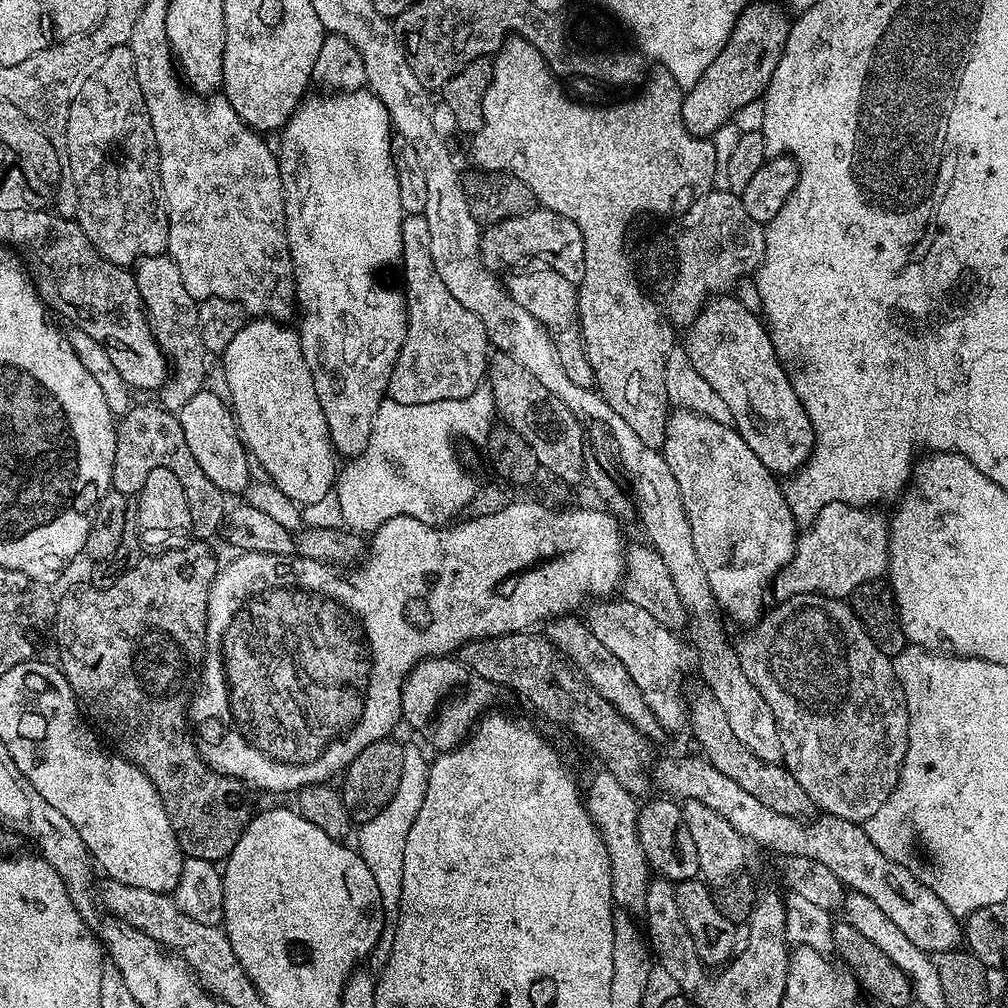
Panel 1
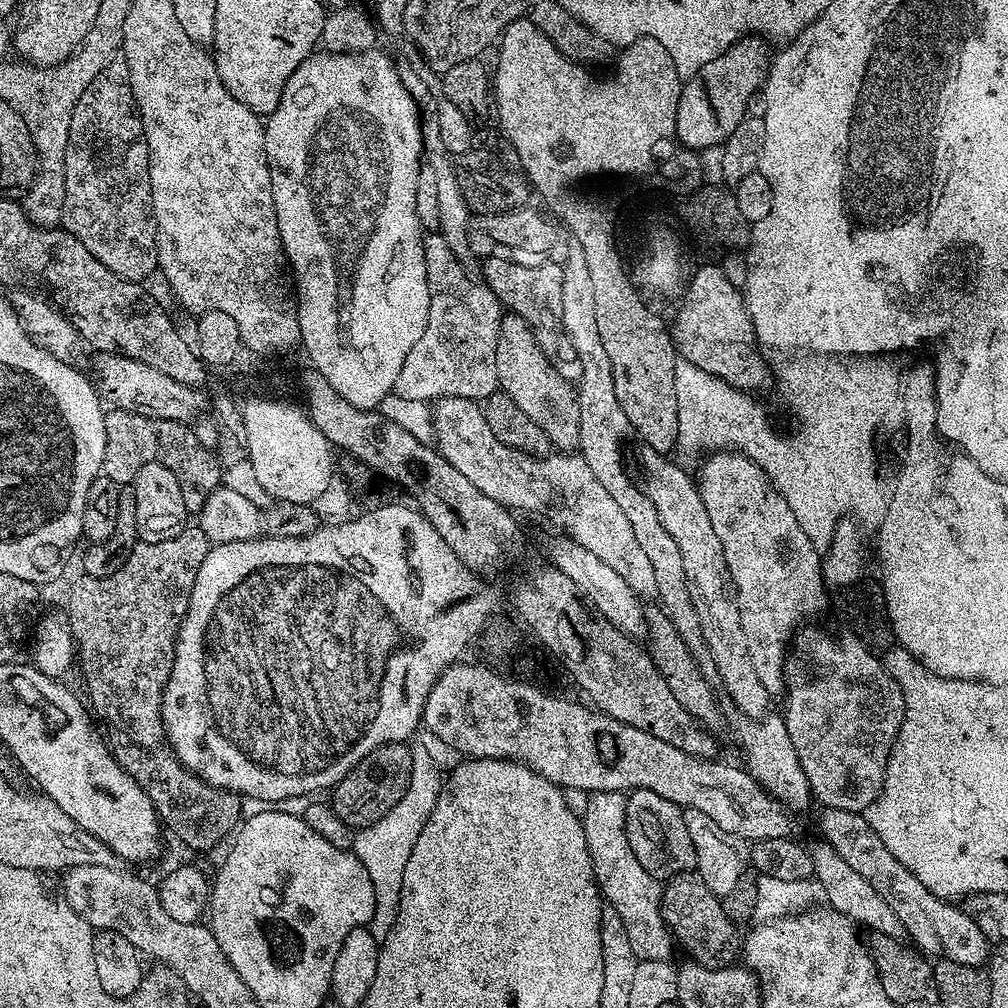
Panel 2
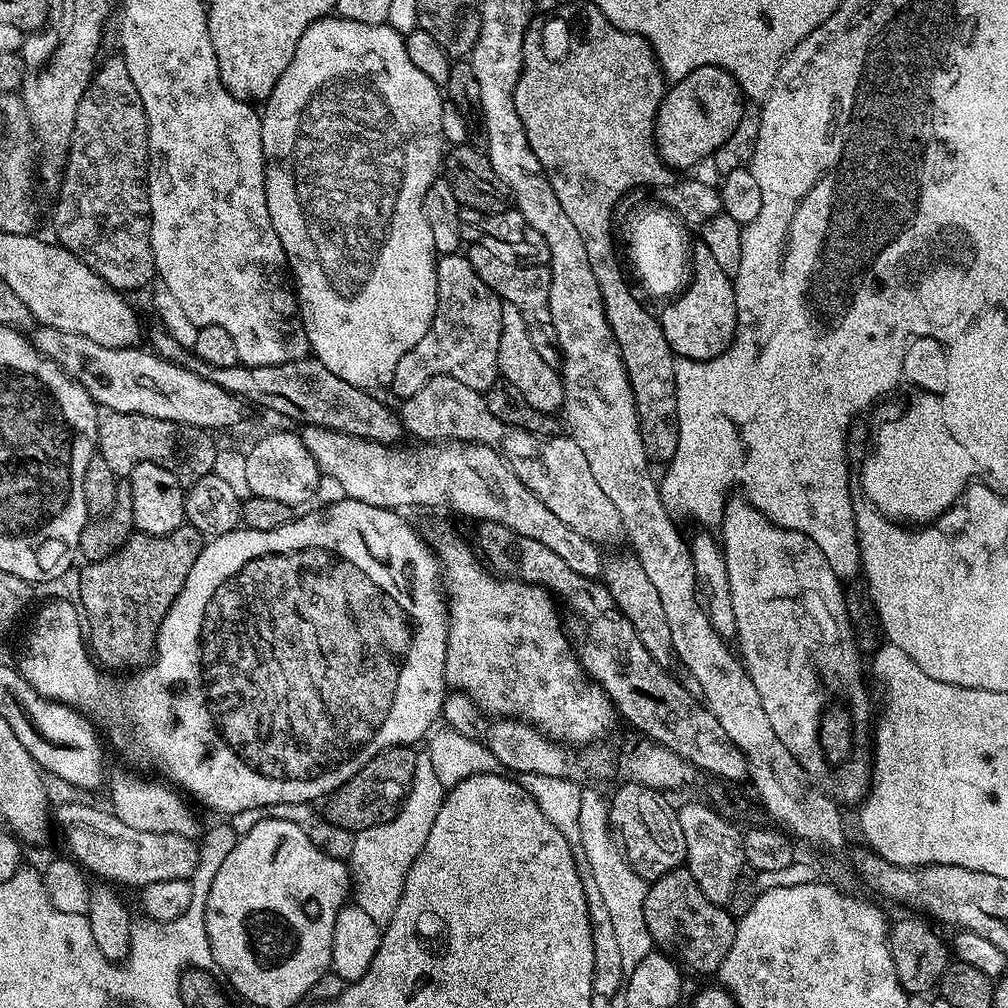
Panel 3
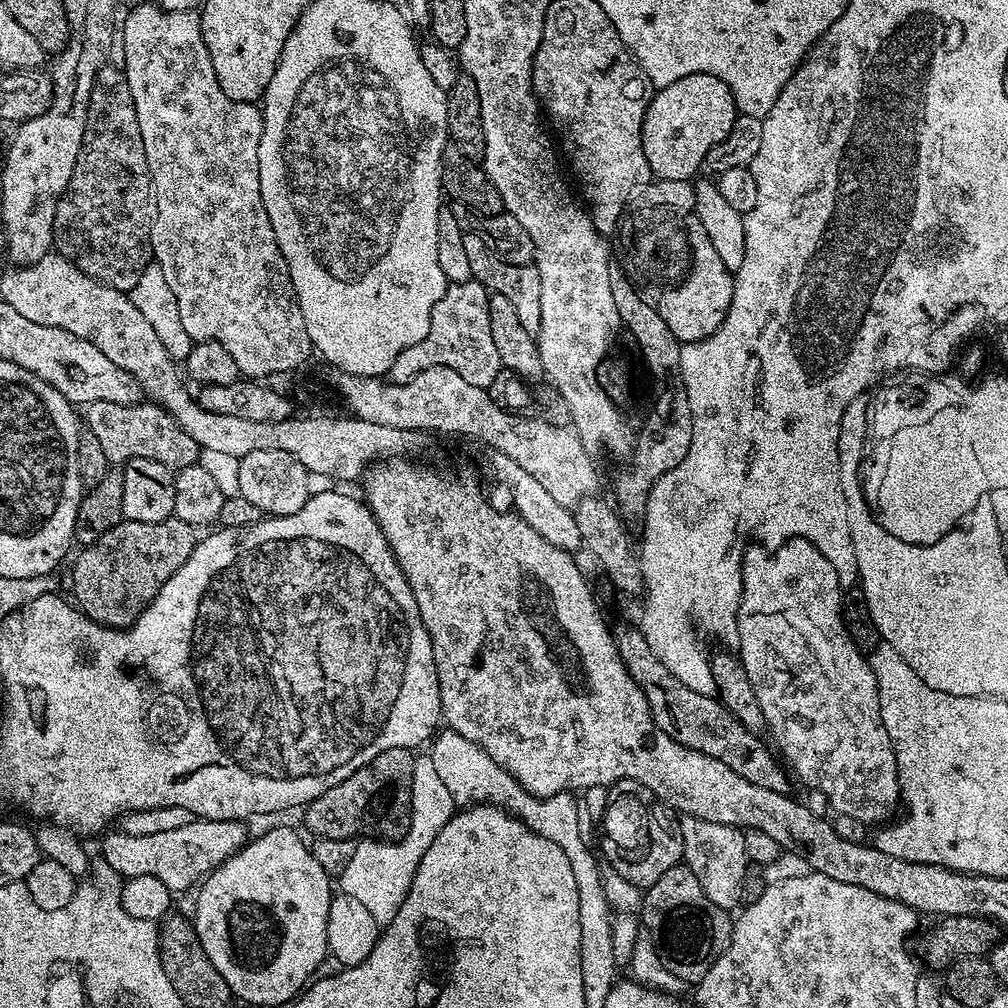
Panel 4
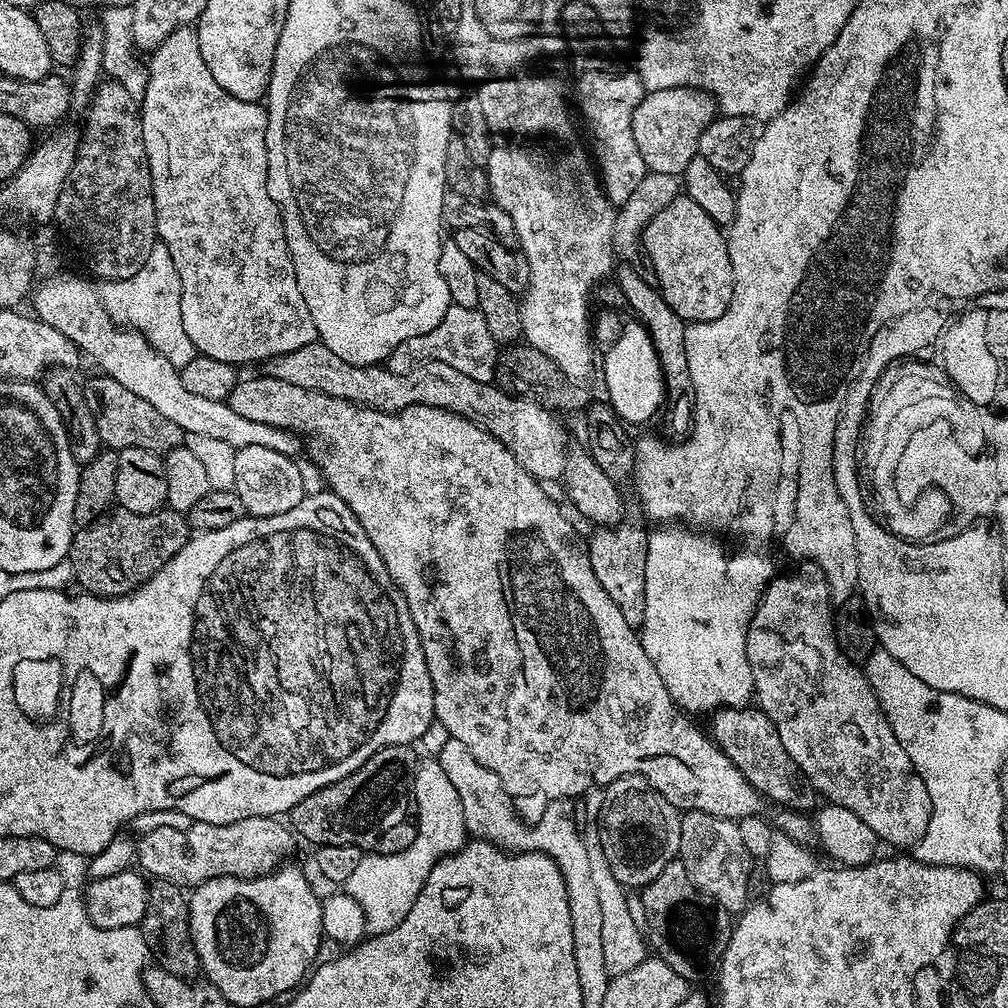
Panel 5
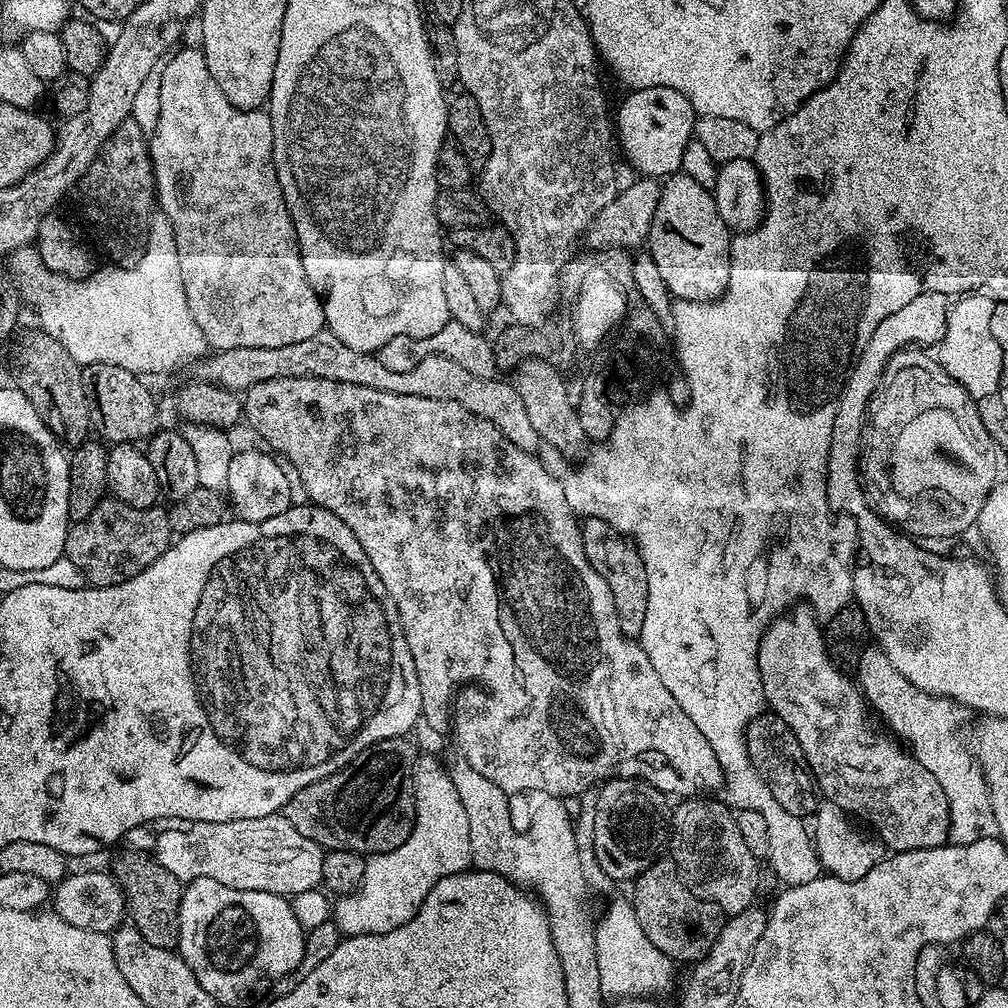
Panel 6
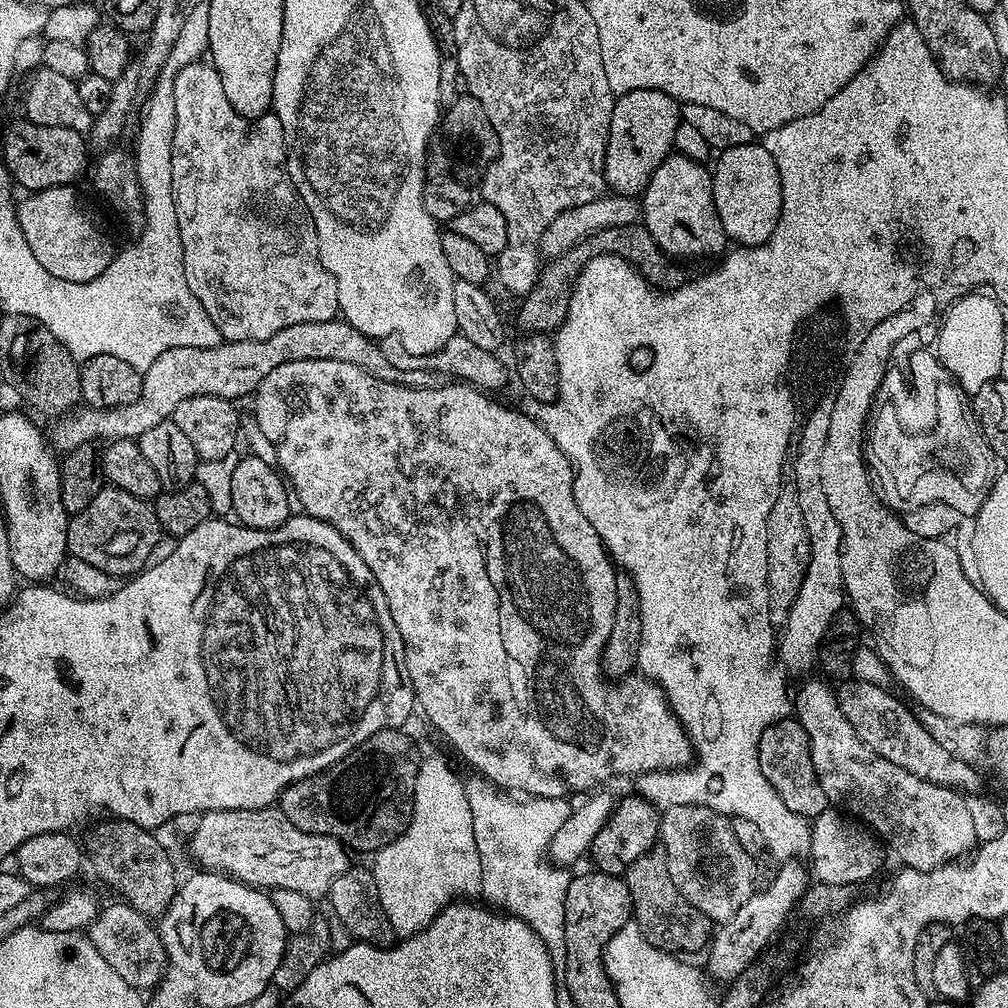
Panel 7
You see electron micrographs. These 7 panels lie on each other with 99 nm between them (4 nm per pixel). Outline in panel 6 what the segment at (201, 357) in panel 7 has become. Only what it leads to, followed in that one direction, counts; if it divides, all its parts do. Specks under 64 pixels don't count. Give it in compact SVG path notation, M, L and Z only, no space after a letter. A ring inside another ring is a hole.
M327 330L314 334L314 338L305 338L303 342L294 342L294 346L242 346L238 350L226 350L216 352L207 358L201 359L195 365L196 376L207 380L210 384L220 384L237 394L247 392L250 386L258 386L258 382L270 382L270 378L326 378L334 382L354 382L354 386L370 386L370 390L386 390L386 394L414 394L418 398L438 398L439 400L453 400L472 414L478 414L478 418L486 418L498 429L504 437L514 446L530 453L541 447L542 441L534 426L530 422L530 414L526 414L526 405L522 402L522 394L518 394L515 383L508 384L504 378L478 378L478 374L470 374L466 366L454 362L445 356L427 356L414 366L414 370L389 370L382 366L379 355L371 352L359 352L350 350L346 342L342 342L335 334Z

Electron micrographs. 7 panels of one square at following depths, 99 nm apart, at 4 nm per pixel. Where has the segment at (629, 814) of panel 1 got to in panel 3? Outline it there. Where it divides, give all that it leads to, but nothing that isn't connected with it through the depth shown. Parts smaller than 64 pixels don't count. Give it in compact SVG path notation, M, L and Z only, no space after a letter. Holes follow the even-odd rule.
M584 786L580 790L582 803L578 817L578 835L582 838L582 859L590 862L590 874L594 874L594 882L598 886L598 891L602 893L606 911L610 913L610 923L622 958L622 970L629 974L642 958L654 951L644 909L649 881L643 880L624 857L624 850L613 833L612 823L608 821L609 797L603 796L596 788L599 787Z

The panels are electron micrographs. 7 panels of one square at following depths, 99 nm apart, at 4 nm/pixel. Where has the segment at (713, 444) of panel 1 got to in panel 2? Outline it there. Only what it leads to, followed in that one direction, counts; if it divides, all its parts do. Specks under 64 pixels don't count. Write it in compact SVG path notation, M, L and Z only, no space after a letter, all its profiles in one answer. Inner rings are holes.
M723 450L709 456L698 475L700 497L720 539L754 674L769 694L780 694L786 688L786 645L797 631L796 616L812 616L828 604L822 552L810 542L806 530L798 526L794 510L786 506L786 500L750 457Z

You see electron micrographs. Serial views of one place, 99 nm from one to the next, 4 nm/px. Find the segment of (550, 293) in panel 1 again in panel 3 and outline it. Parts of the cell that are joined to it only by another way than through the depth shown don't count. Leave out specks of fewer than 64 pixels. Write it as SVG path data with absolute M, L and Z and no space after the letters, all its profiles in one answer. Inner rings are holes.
M468 244L466 255L470 266L474 266L474 274L486 282L493 294L499 296L505 304L518 306L522 310L522 318L526 318L526 326L532 332L537 343L536 349L546 366L559 369L562 364L559 344L553 342L556 331L550 318L550 278L552 272L543 264L512 264L492 252L484 244Z

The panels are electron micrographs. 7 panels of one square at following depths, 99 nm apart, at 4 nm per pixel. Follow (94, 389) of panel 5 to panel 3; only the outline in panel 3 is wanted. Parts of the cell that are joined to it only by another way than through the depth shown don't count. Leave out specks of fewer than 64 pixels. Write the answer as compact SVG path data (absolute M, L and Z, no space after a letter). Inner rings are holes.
M97 407L96 410L98 454L102 458L106 458L106 463L110 466L110 470L114 470L117 478L127 477L128 473L134 470L134 466L138 466L142 462L154 462L158 466L170 470L170 474L174 474L174 478L178 478L181 484L185 486L192 484L198 478L209 475L213 471L218 444L212 441L212 436L211 431L185 424L175 424L162 418L150 418L146 414L122 414L118 410L102 407Z

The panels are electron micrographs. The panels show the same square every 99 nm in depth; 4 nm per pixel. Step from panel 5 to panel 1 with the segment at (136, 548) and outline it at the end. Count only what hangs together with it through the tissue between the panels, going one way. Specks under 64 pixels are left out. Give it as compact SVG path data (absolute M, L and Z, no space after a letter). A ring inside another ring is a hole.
M189 542L180 548L169 548L157 551L155 554L144 554L116 579L114 586L105 588L85 586L85 588L78 589L77 592L66 593L64 597L61 595L56 605L54 629L56 628L56 652L60 655L58 667L68 679L68 684L77 698L83 715L101 733L104 731L112 739L111 747L119 755L129 760L134 766L138 766L138 770L142 770L142 774L146 774L146 778L150 778L150 782L154 782L154 790L158 790L158 798L162 798L162 806L166 806L166 818L170 818L170 826L174 826L174 834L178 838L180 849L184 852L185 857L193 856L213 862L224 862L234 850L234 846L238 846L238 838L242 838L244 828L252 821L254 807L252 808L252 800L248 797L249 785L242 780L236 780L233 776L215 772L201 758L193 729L190 727L188 676L195 677L201 666L204 665L204 631L208 621L208 599L210 598L210 586L218 571L218 563L216 564L216 556L212 553L212 546L208 542Z

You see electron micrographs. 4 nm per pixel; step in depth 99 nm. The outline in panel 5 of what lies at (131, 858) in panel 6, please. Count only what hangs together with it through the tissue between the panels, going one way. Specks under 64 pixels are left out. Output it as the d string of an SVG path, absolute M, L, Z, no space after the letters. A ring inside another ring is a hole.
M156 880L149 887L146 914L138 927L146 938L151 959L159 967L175 976L192 978L192 975L200 972L200 959L192 948L188 902L189 897L179 884L171 884L169 880Z

